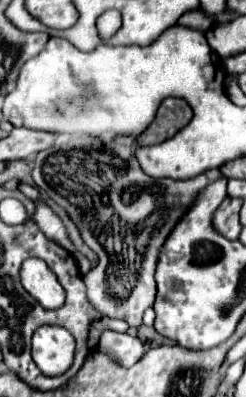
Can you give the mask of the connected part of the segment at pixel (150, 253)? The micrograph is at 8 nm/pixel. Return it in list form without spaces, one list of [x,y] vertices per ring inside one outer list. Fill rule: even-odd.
[[[84,136],[80,146],[58,146],[42,150],[34,160],[32,178],[36,186],[46,192],[58,206],[62,206],[70,220],[80,230],[82,240],[98,254],[100,262],[96,268],[92,268],[84,276],[84,284],[88,288],[88,302],[104,316],[114,320],[124,320],[132,328],[138,328],[142,324],[142,314],[146,308],[154,304],[156,296],[156,282],[154,282],[154,270],[156,270],[156,254],[160,250],[160,244],[166,240],[172,224],[180,220],[180,212],[192,204],[192,196],[204,184],[214,182],[220,178],[220,170],[206,170],[196,178],[190,180],[172,180],[172,178],[150,178],[142,172],[134,148],[122,146],[114,140],[108,144],[102,144],[94,136]]]

